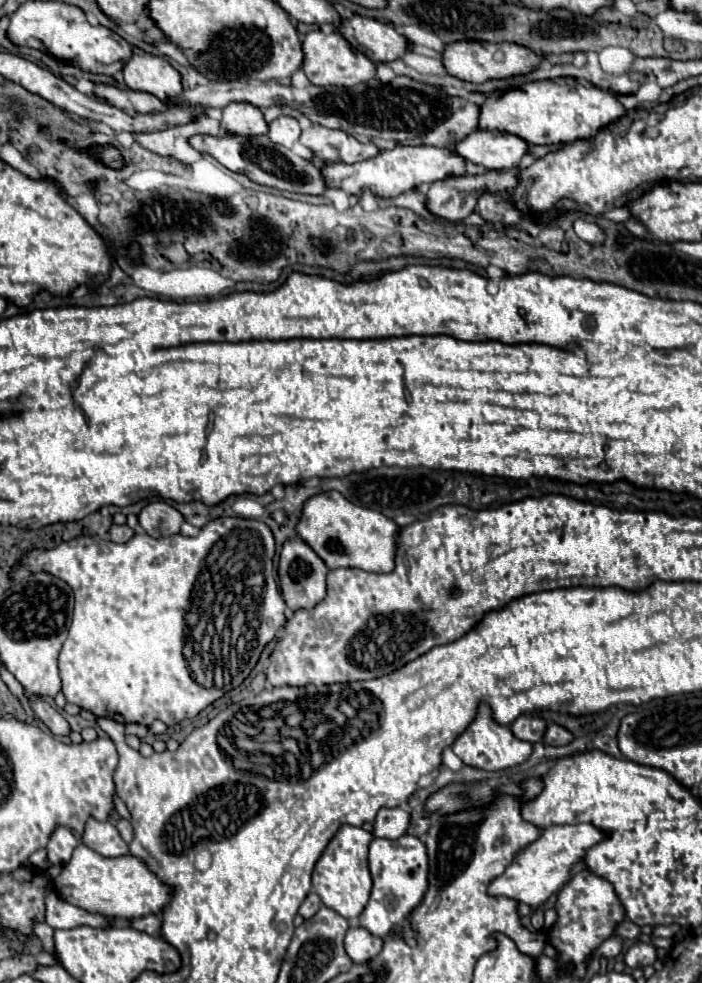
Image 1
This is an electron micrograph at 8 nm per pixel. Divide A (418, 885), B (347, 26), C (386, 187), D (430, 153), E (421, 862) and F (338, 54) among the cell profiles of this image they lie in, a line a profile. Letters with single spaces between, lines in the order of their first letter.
A E
B
C D
F

